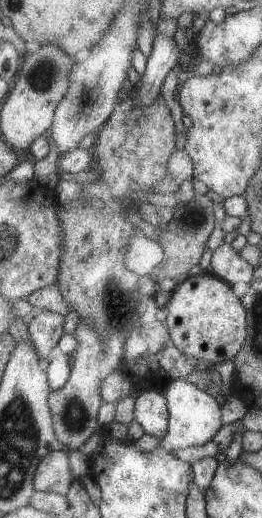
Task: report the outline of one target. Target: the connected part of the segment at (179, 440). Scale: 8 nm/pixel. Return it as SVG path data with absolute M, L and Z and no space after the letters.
M171 379L162 393L167 397L169 405L169 434L161 439L156 448L174 449L207 444L222 427L222 406L210 393L203 391L186 380Z

